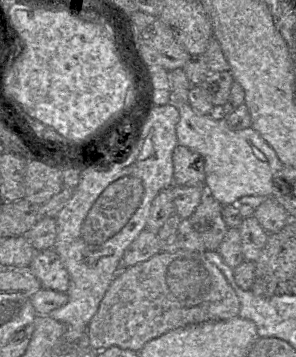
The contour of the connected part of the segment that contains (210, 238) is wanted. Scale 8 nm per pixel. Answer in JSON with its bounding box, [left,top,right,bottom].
[189,192,228,251]

